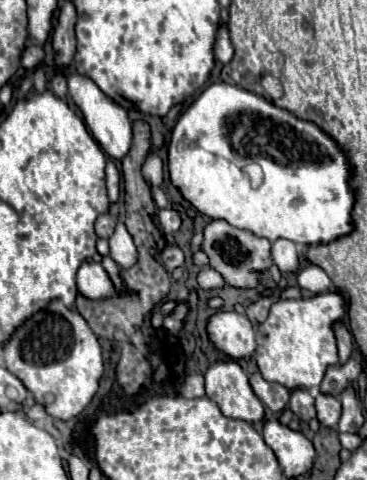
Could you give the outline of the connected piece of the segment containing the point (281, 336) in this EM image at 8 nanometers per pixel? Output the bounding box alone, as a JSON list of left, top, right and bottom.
[255,292,345,390]

